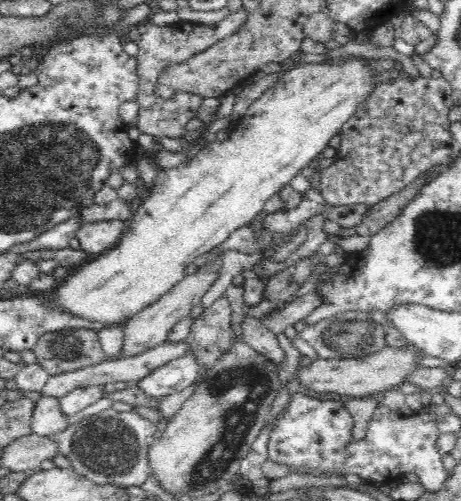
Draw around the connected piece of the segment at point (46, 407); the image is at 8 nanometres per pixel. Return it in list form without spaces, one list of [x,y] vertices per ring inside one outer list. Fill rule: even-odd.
[[[51,399],[37,404],[32,419],[33,432],[52,438],[69,427],[68,415],[63,411],[59,400]]]

